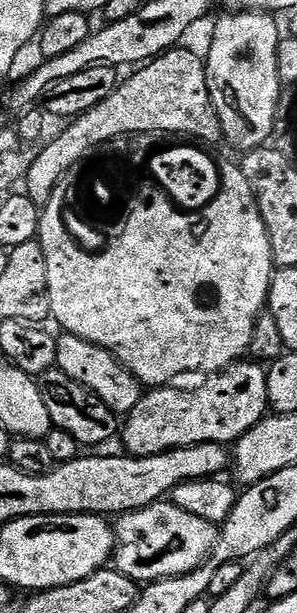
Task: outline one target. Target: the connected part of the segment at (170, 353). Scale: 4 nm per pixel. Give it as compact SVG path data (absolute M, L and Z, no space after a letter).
M236 161L230 166L225 166L225 194L221 194L220 200L211 209L205 210L205 215L201 218L181 218L181 214L173 214L173 206L169 206L169 202L165 202L163 196L160 197L155 192L145 193L142 199L137 199L137 206L133 206L133 218L129 219L129 230L125 230L125 238L121 238L121 242L117 242L117 246L113 246L113 250L109 250L105 258L96 258L94 254L88 254L84 248L74 243L73 235L67 229L64 213L65 205L59 201L57 193L53 194L51 200L47 200L47 204L41 207L37 233L37 241L43 248L43 260L47 260L49 312L52 321L54 323L57 321L64 333L74 334L83 340L91 340L91 344L99 344L99 348L107 348L107 352L115 355L146 387L163 384L164 378L172 376L177 369L205 369L209 374L219 374L248 355L251 332L255 332L255 320L266 309L269 301L269 285L273 282L275 263L269 233L263 224L257 197L253 195L251 184L247 184L247 176L243 176Z

